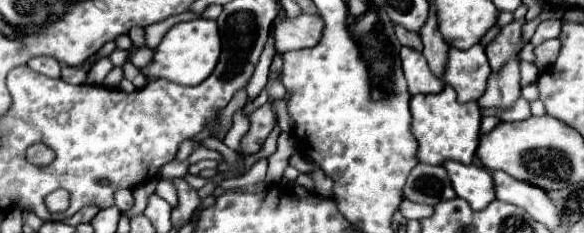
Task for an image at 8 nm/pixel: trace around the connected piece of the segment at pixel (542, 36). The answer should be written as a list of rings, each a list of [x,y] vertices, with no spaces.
[[[546,19],[546,21],[542,21],[542,23],[538,25],[538,29],[536,29],[534,37],[532,37],[532,45],[534,45],[534,47],[540,45],[542,41],[546,41],[546,39],[559,37],[562,22],[561,20],[556,21],[554,21],[554,19]]]

